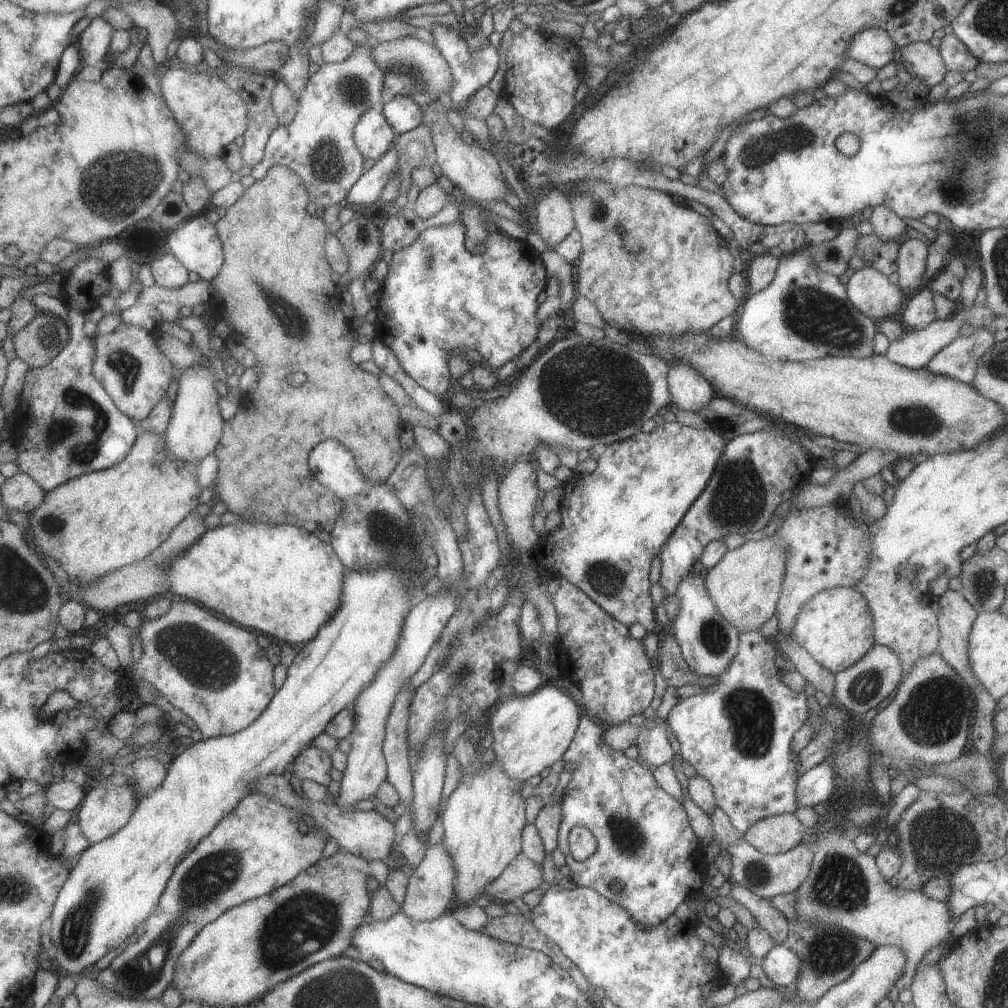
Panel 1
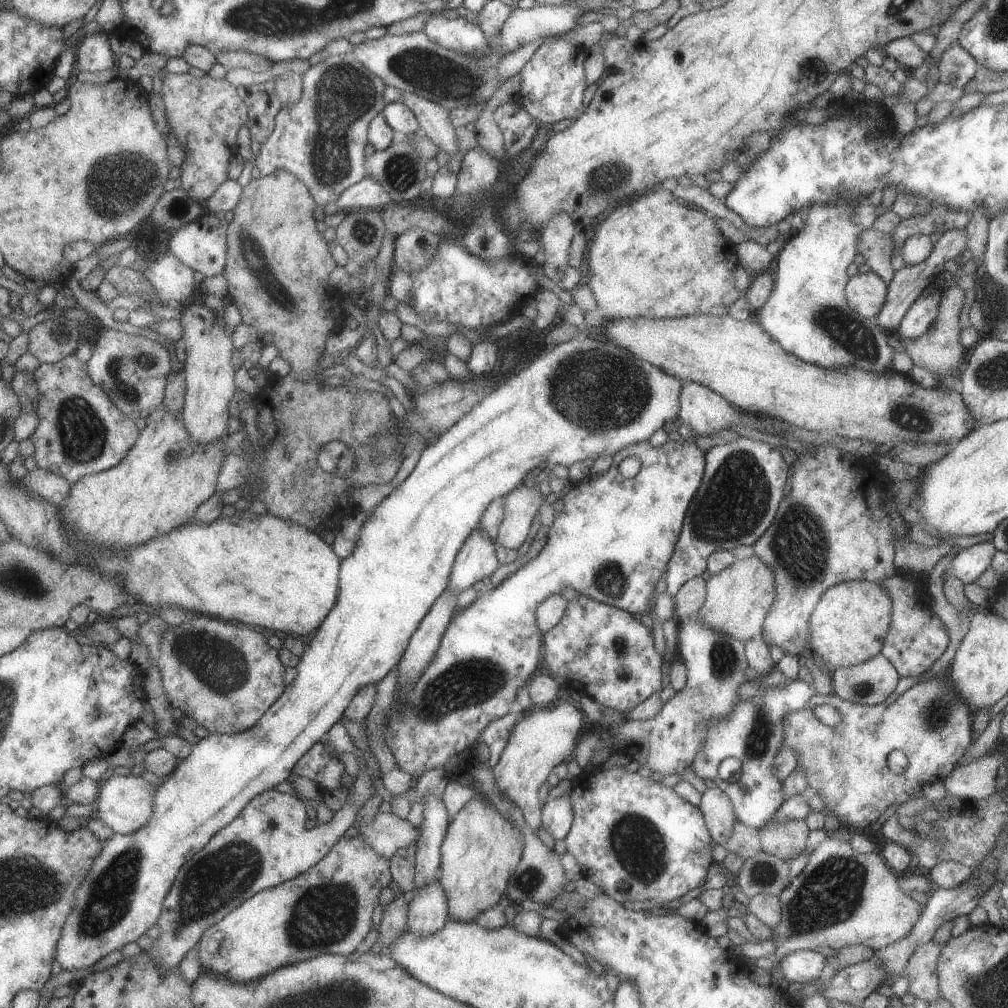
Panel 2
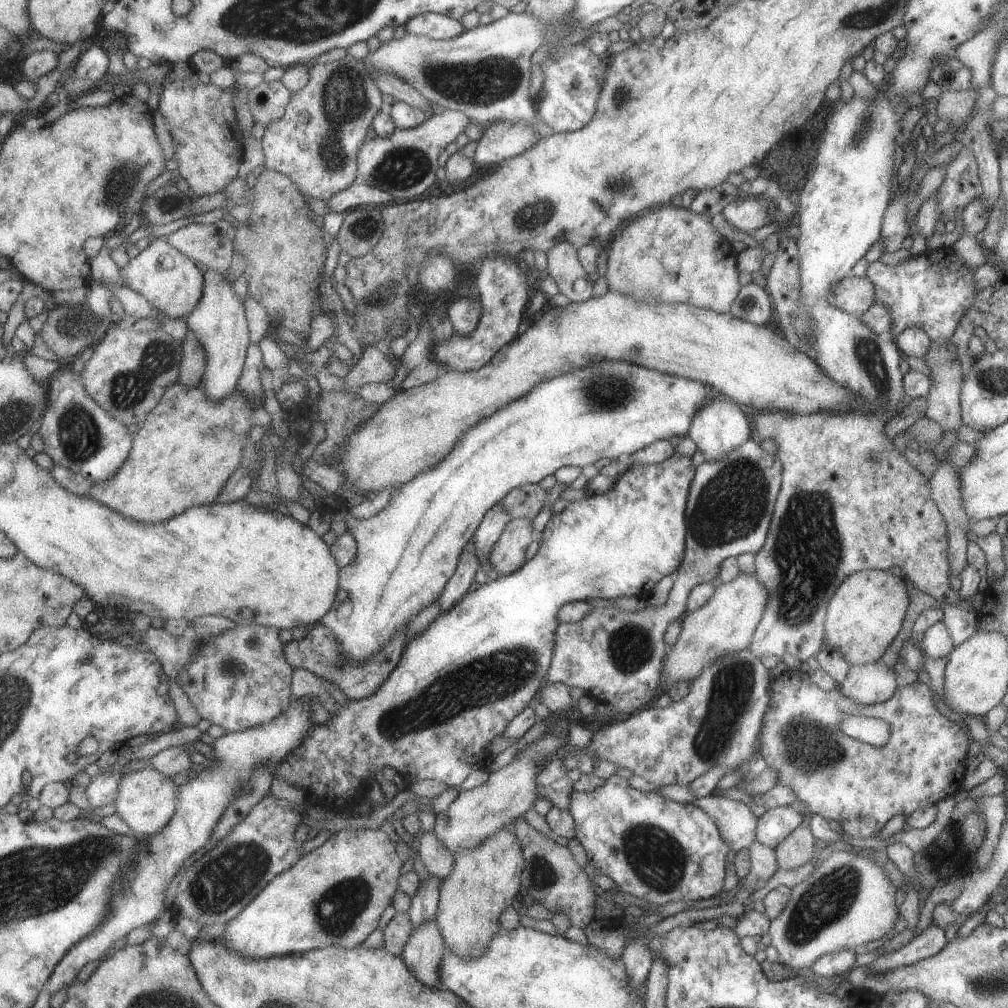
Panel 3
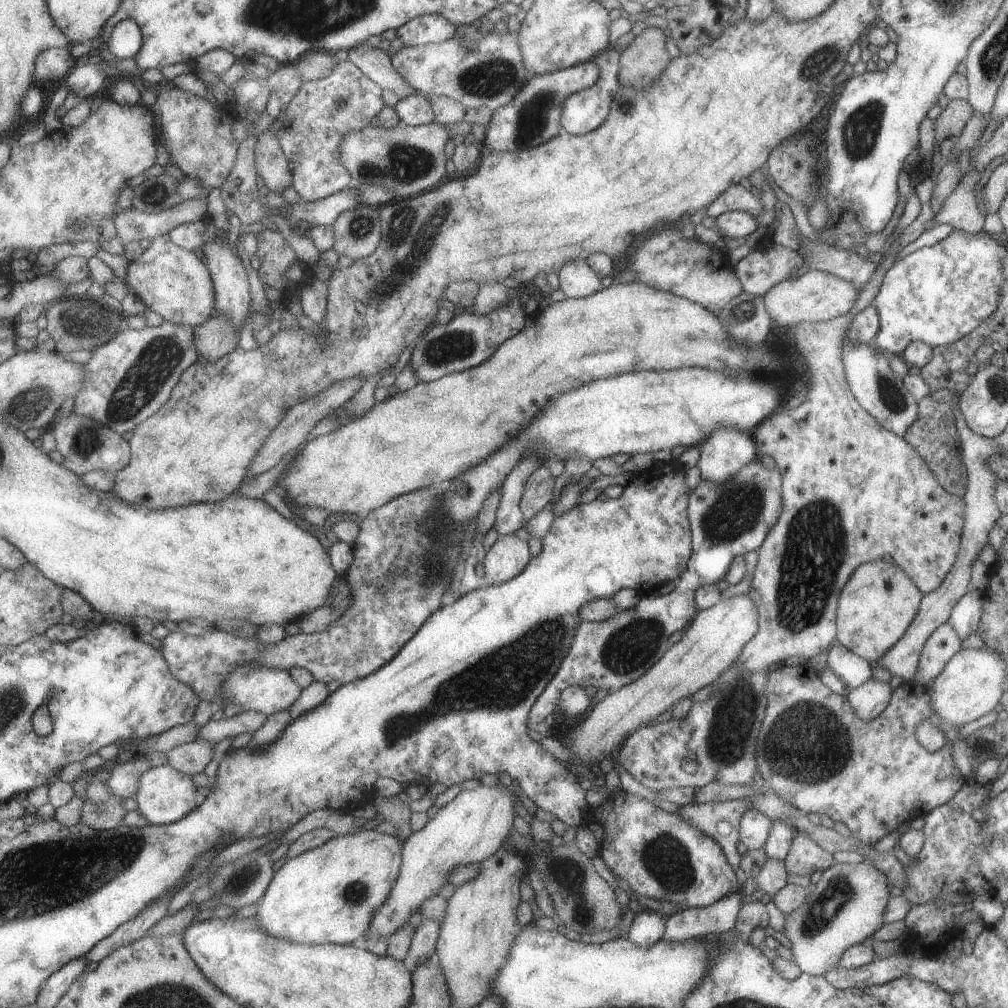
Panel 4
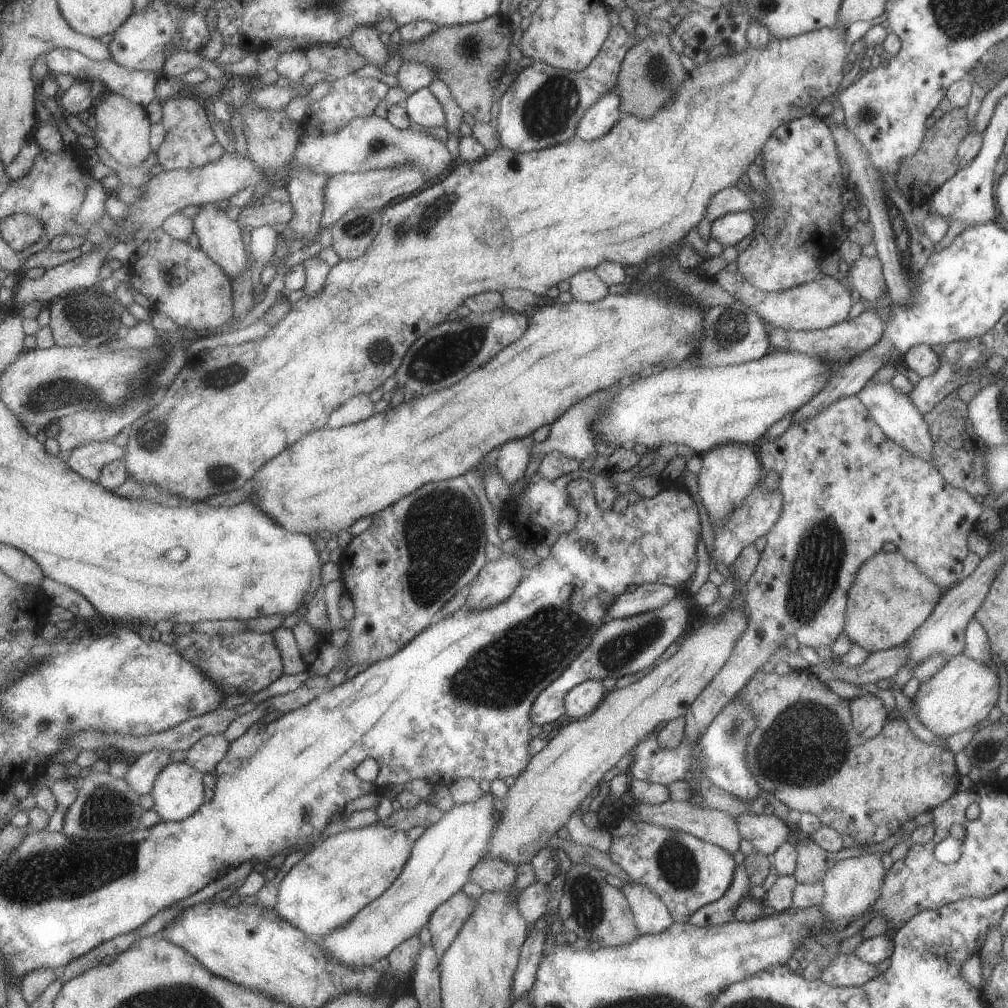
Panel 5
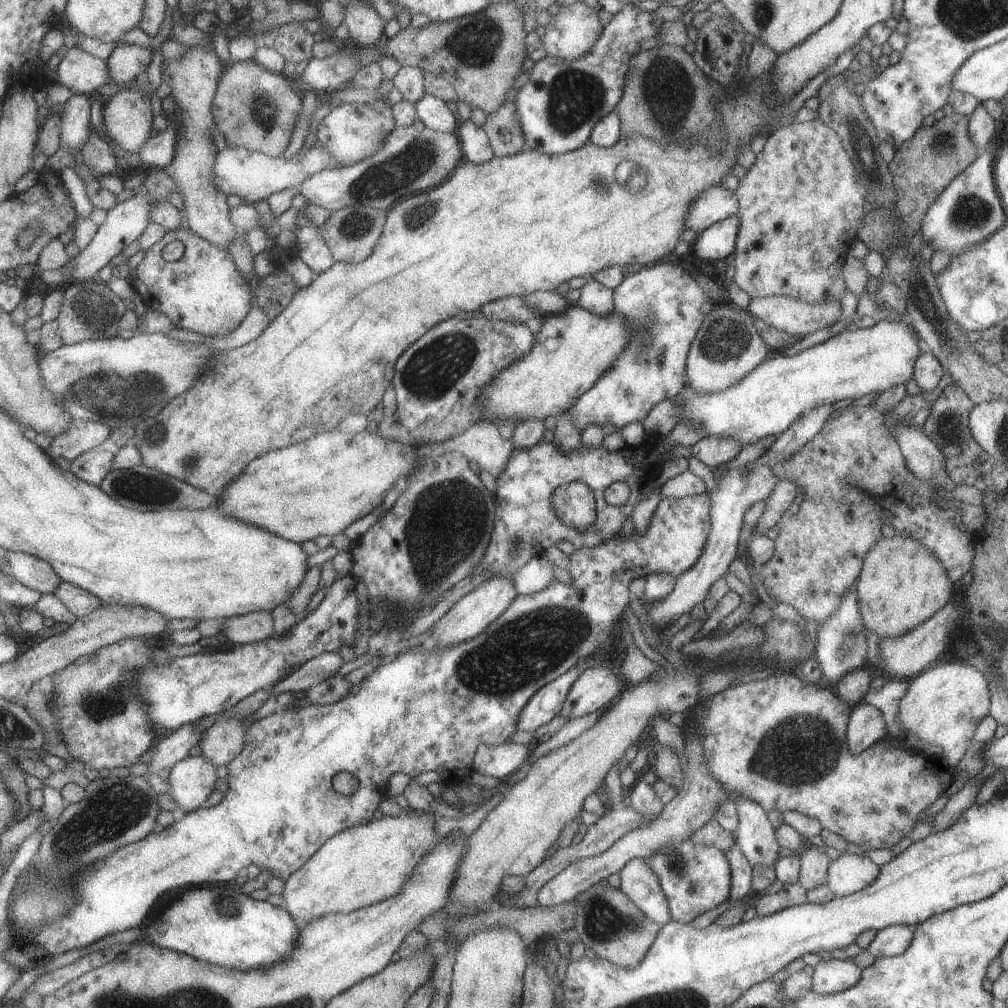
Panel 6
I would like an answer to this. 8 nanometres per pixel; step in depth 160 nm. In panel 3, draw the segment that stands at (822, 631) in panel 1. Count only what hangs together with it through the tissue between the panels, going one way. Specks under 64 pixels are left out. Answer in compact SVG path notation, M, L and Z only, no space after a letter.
M867 570L847 576L840 584L841 586L835 590L835 594L831 596L825 612L825 619L823 620L824 645L841 654L843 662L849 665L865 665L877 662L901 630L901 623L907 610L907 604L909 604L904 579L897 578L890 571Z

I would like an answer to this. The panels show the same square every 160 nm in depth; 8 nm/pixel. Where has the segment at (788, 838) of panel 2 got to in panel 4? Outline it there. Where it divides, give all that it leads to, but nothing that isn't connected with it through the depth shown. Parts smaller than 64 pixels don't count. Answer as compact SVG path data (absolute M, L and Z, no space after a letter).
M796 832L788 855L784 860L786 873L798 876L815 877L822 870L829 868L835 860L830 852L823 850L805 833Z

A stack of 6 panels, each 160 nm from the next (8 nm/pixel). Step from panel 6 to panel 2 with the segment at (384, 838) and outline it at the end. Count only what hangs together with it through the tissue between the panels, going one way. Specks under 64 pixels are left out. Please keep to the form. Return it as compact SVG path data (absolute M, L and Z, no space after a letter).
M359 834L353 838L343 837L322 861L312 866L306 873L292 878L282 885L258 892L253 898L246 900L239 908L236 908L231 914L228 914L219 924L207 930L202 936L198 947L201 970L211 971L213 974L221 973L224 977L229 977L230 981L241 981L247 984L256 978L263 978L269 973L281 969L282 966L308 961L309 958L319 956L319 954L352 955L358 950L359 944L368 937L368 934L373 932L373 912L375 912L375 906L378 905L377 898L381 898L381 890L389 886L391 882L394 882L392 875L392 858L390 859L385 855L380 855L378 851L371 845L368 845L368 842Z

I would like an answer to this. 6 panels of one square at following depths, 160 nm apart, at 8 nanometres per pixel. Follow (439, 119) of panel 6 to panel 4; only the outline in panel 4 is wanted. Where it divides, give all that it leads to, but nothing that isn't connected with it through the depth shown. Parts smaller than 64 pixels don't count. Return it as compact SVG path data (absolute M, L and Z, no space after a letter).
M417 93L400 98L395 108L408 125L423 126L437 121L434 106L425 94Z

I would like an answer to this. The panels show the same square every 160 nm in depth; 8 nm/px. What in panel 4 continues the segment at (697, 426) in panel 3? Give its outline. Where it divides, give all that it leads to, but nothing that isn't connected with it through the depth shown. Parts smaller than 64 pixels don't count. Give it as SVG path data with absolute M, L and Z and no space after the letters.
M729 427L716 428L699 445L696 467L700 470L700 478L716 485L729 481L741 467L759 458L751 435Z

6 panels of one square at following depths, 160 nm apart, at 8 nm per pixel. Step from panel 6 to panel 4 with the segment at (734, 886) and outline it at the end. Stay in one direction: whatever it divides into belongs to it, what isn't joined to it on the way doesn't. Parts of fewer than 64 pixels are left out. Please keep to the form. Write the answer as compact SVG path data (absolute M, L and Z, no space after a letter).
M742 890L727 893L706 907L689 907L668 916L663 939L679 941L703 935L724 933L733 930Z

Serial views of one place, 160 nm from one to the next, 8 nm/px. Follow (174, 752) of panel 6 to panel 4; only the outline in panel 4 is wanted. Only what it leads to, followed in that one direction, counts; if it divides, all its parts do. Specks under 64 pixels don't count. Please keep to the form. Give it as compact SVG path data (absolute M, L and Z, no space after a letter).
M145 756L126 763L118 761L112 768L107 784L112 791L123 798L135 798L139 792L143 775L151 768Z

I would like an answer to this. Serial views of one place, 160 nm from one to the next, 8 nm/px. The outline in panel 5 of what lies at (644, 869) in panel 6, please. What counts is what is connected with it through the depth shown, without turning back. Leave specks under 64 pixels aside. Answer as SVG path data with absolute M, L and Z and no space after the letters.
M623 881L620 891L626 896L641 935L661 932L673 923L667 907L643 883Z

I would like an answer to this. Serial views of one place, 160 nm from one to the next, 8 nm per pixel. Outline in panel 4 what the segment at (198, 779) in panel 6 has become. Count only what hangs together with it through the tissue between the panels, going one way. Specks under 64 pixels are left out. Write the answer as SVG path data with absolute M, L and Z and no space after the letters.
M169 764L151 767L144 775L139 792L135 796L137 810L145 816L148 824L168 825L182 818L198 808L197 786L193 782L193 775L179 772Z

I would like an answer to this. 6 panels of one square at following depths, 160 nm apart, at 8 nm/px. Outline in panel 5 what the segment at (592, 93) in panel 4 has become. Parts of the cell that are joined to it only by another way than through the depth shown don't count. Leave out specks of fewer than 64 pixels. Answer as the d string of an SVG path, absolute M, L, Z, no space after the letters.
M615 89L608 95L604 95L583 113L575 135L584 141L592 141L607 134L607 131L610 131L621 117L619 103Z

